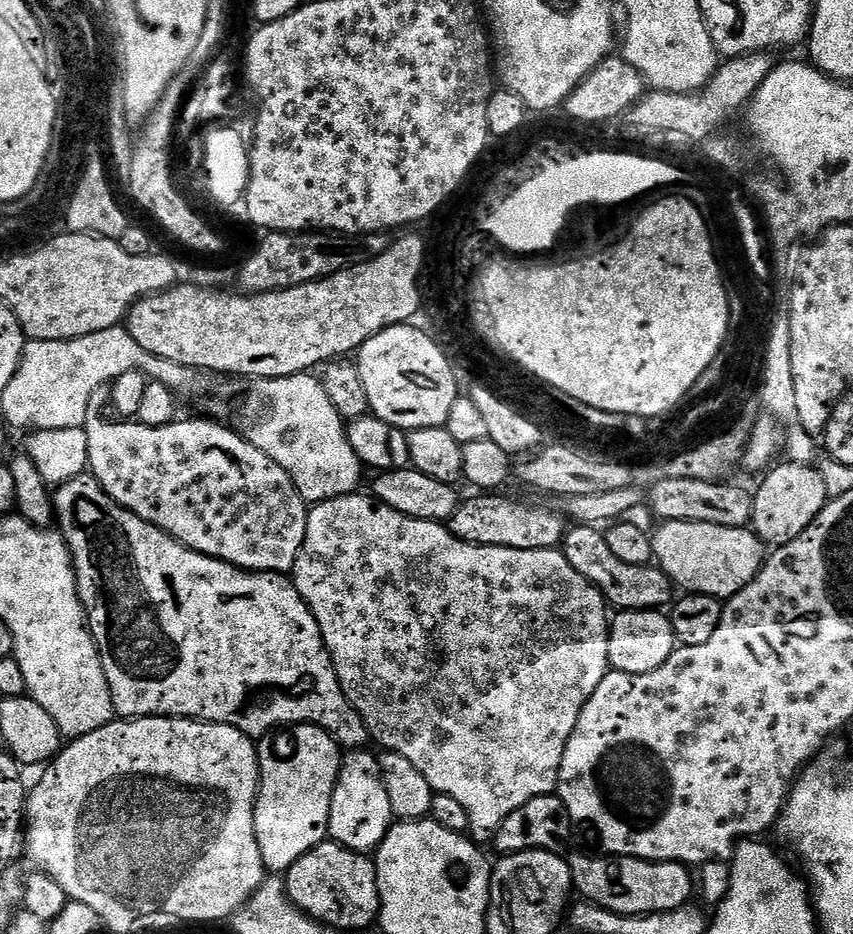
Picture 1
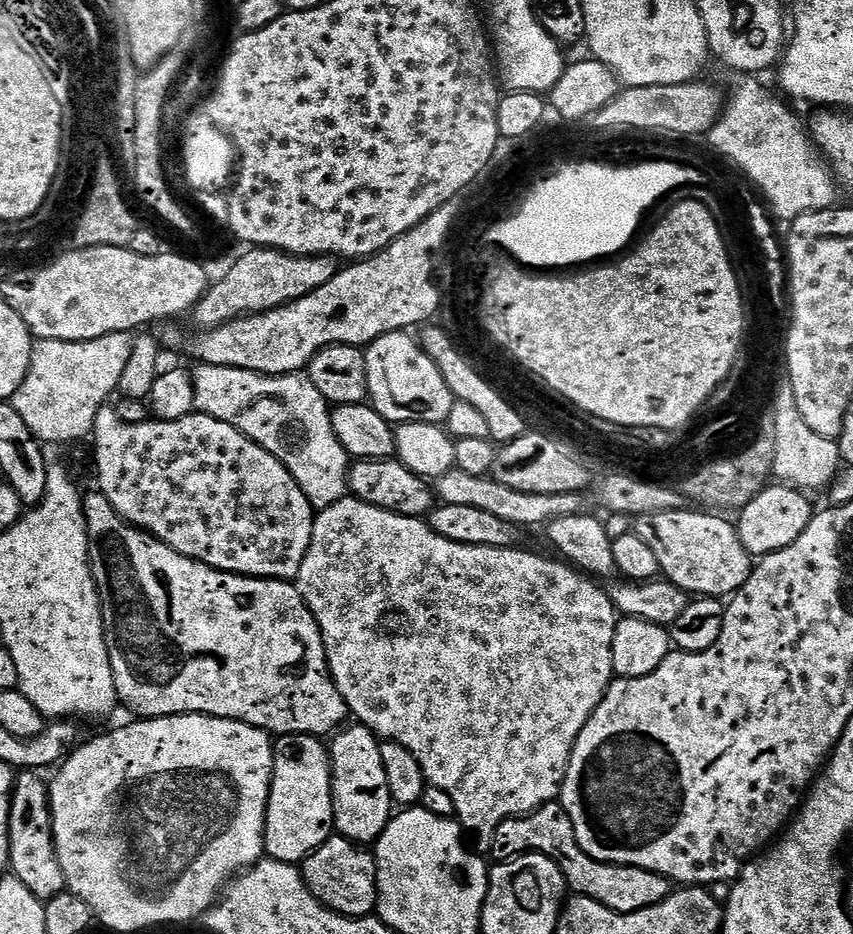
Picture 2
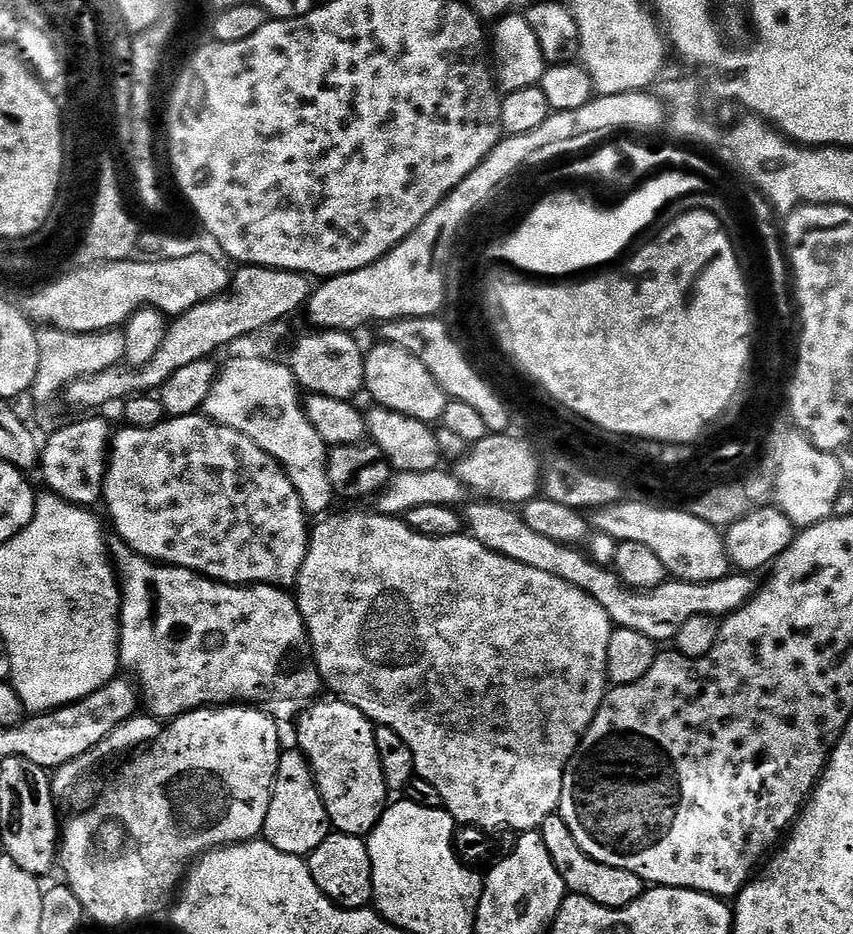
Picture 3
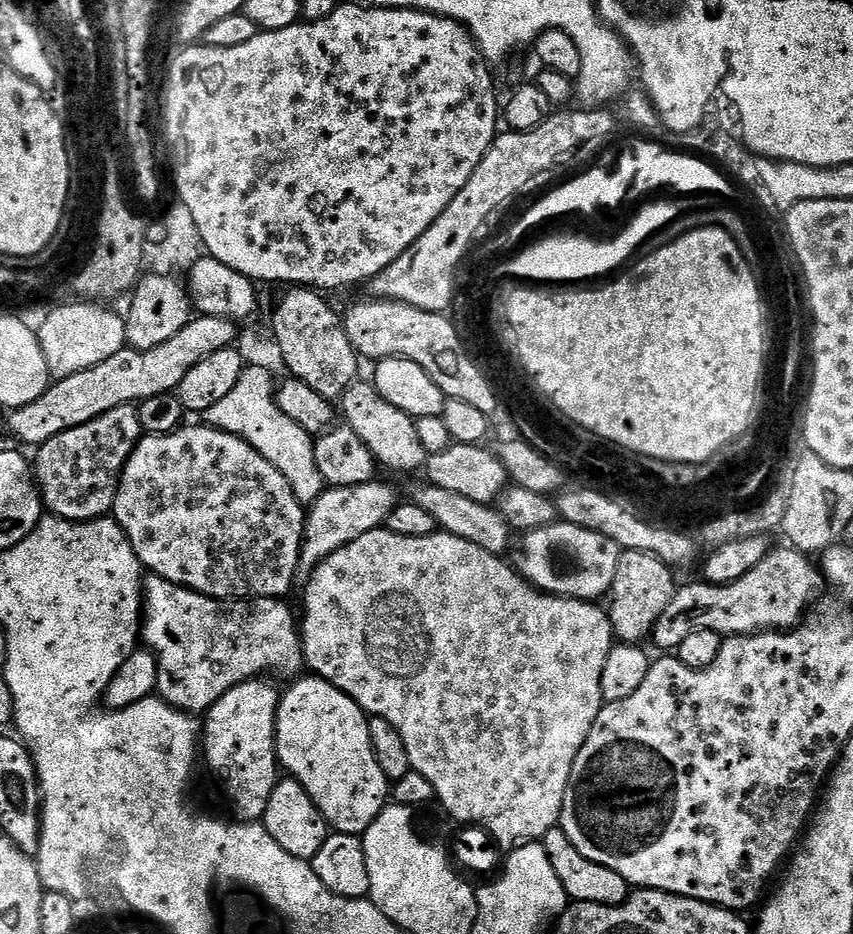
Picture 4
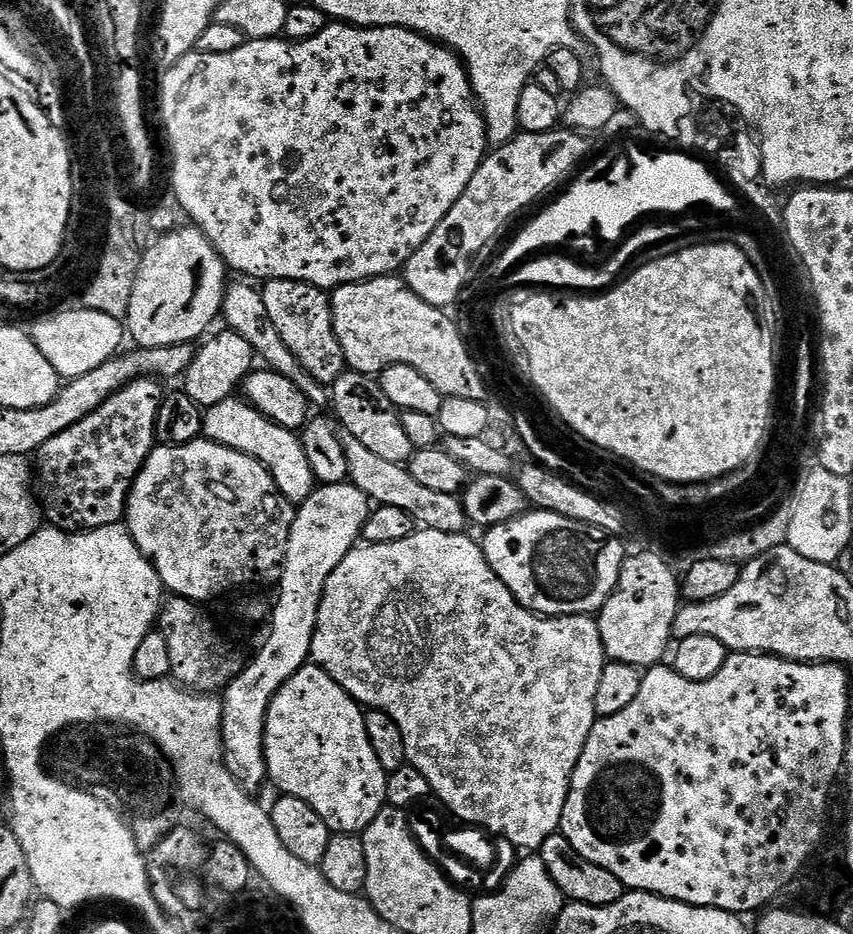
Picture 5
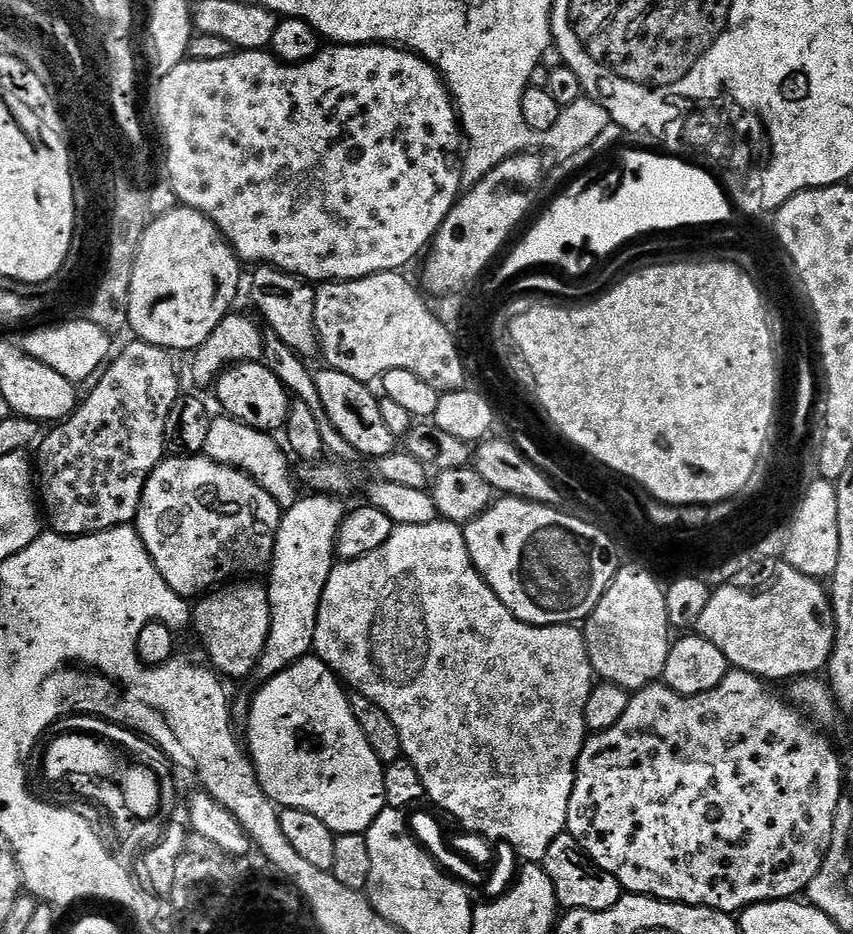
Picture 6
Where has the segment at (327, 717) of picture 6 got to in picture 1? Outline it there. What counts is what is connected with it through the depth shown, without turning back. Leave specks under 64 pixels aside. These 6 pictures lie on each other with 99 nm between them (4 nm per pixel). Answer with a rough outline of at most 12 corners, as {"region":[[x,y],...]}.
{"region":[[377,753],[341,759],[328,835],[375,853],[394,823]]}

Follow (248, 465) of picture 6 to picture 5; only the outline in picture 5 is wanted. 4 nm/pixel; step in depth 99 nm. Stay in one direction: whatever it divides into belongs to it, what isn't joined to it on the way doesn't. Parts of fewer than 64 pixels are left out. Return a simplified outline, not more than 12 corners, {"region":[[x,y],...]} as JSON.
{"region":[[233,398],[203,413],[203,439],[268,468],[294,506],[318,481],[297,433]]}

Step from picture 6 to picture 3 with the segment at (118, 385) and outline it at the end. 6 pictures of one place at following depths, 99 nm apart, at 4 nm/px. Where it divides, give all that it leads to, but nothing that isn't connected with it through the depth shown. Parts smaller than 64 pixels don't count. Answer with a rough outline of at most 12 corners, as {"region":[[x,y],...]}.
{"region":[[103,415],[43,445],[47,491],[100,504],[114,439]]}

